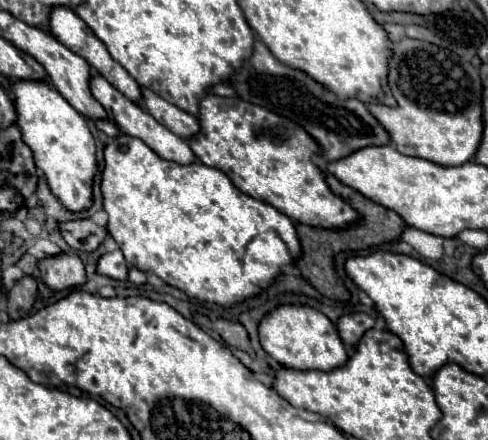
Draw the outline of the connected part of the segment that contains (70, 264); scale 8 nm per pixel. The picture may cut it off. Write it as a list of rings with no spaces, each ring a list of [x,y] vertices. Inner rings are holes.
[[[58,253],[48,259],[38,261],[40,277],[42,281],[56,291],[68,289],[68,287],[78,287],[86,281],[84,273],[84,263],[76,253]]]

